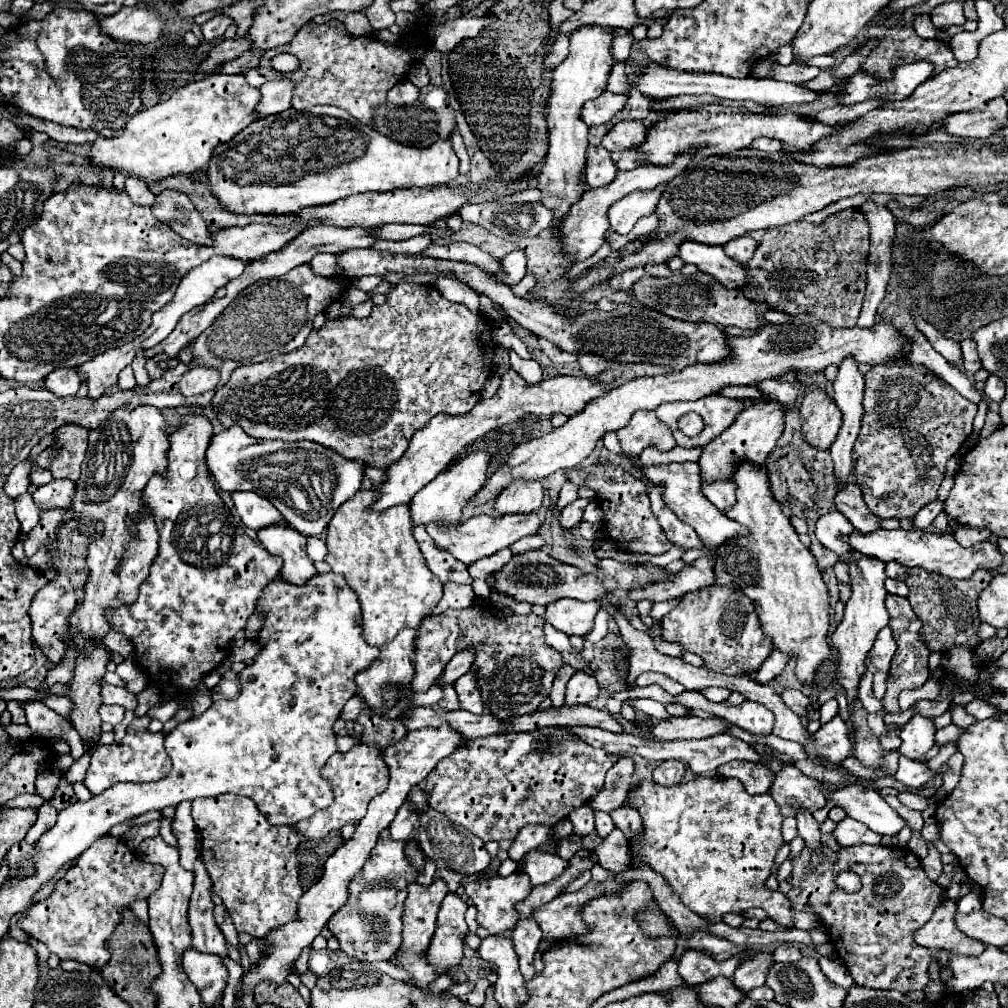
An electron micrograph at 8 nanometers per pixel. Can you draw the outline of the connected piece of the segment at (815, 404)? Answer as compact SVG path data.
M812 390L800 406L804 438L816 448L830 448L842 424L840 410L826 390Z

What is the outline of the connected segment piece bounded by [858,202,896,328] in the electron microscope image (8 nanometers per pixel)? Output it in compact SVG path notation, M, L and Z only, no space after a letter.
M866 202L860 206L860 212L864 212L864 216L868 218L870 224L870 252L868 252L868 262L866 262L866 296L864 296L864 306L862 312L858 316L858 326L860 328L872 328L876 324L876 308L884 298L886 292L886 284L890 278L890 266L892 266L892 258L890 258L890 242L894 238L894 226L896 226L896 218L892 216L892 212L882 206L882 204L874 204L874 202Z

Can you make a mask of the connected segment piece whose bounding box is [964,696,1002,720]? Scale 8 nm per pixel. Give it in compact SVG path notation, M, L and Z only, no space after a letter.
M976 696L976 698L974 698L970 704L966 704L964 708L966 708L966 712L968 712L970 716L974 716L976 720L984 720L984 718L990 718L990 716L994 716L994 714L1000 714L1000 712L1002 712L1002 710L994 708L990 702L982 700L980 696Z

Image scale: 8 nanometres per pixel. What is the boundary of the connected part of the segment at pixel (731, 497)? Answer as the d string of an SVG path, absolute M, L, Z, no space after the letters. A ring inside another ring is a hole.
M716 480L712 484L702 482L702 492L722 512L726 512L736 502L736 484L734 482L722 482L722 480Z

